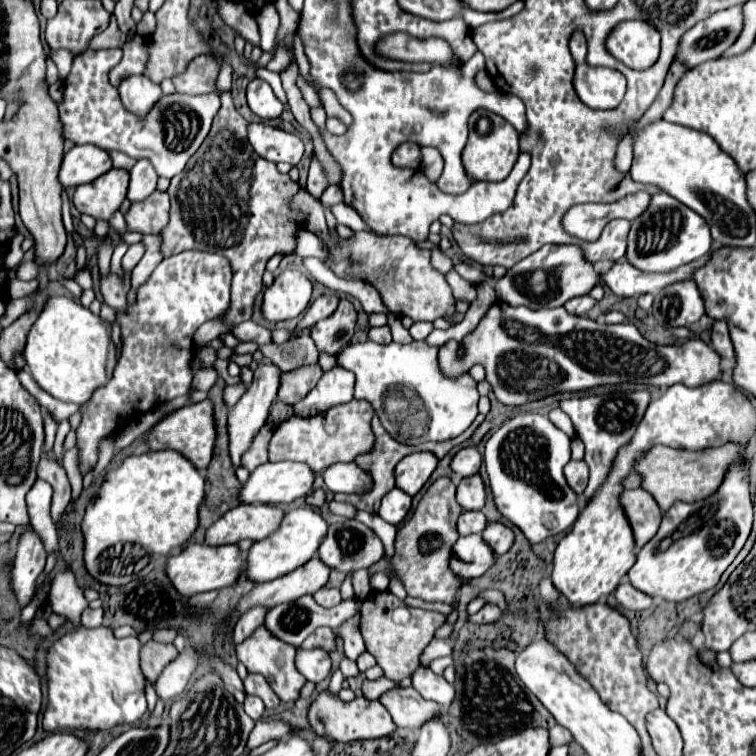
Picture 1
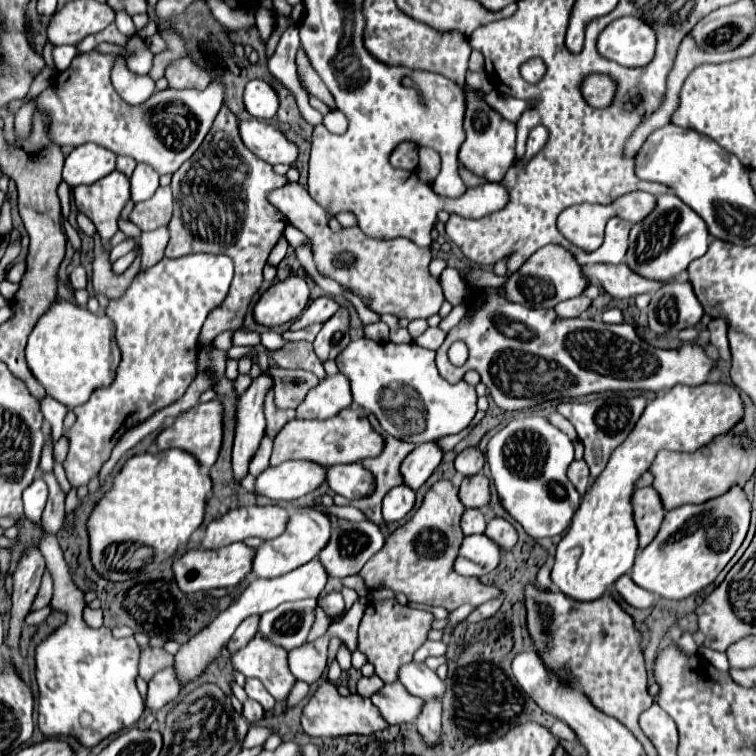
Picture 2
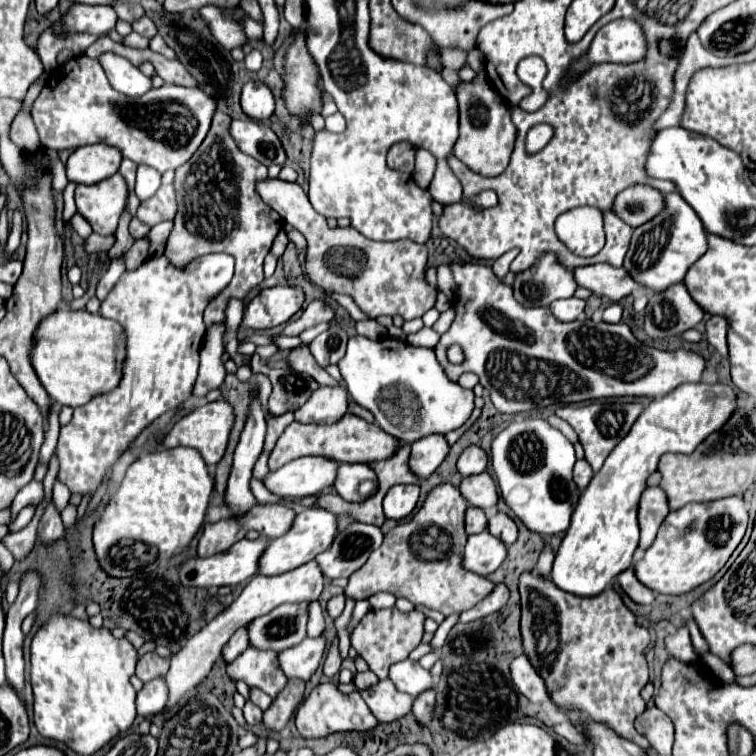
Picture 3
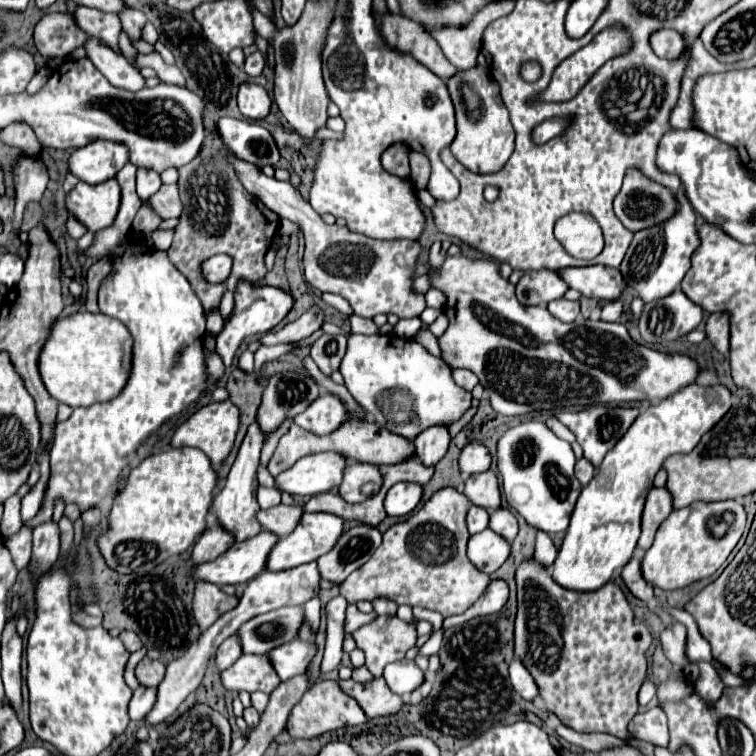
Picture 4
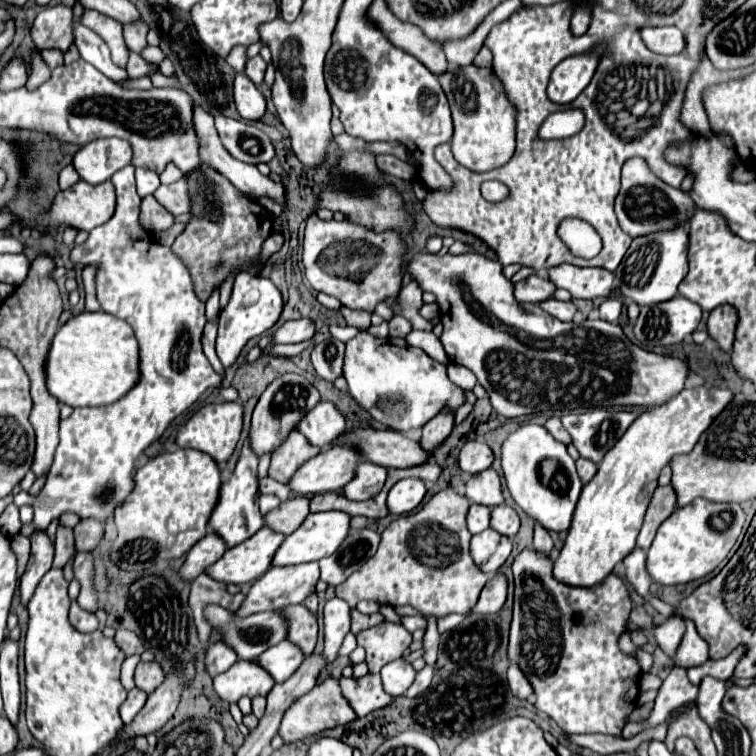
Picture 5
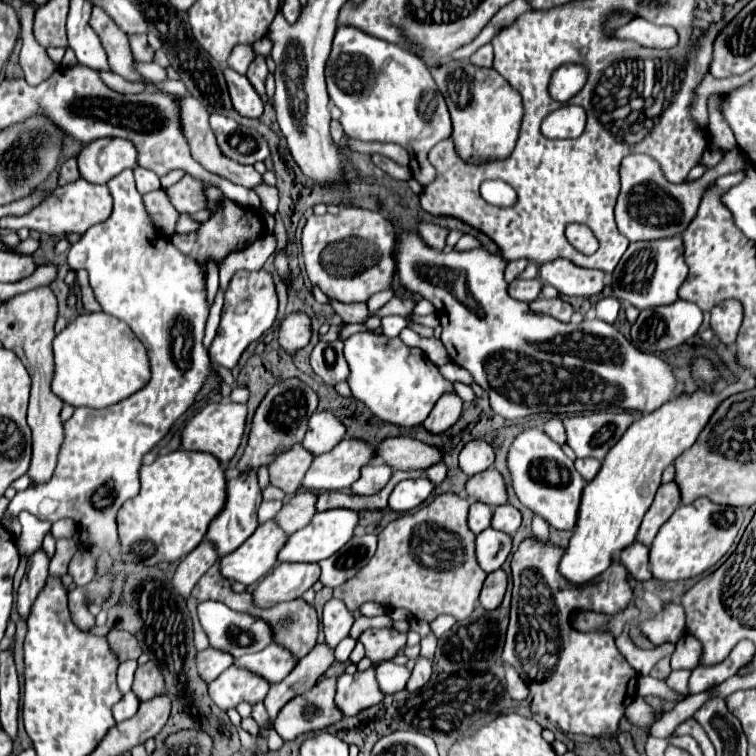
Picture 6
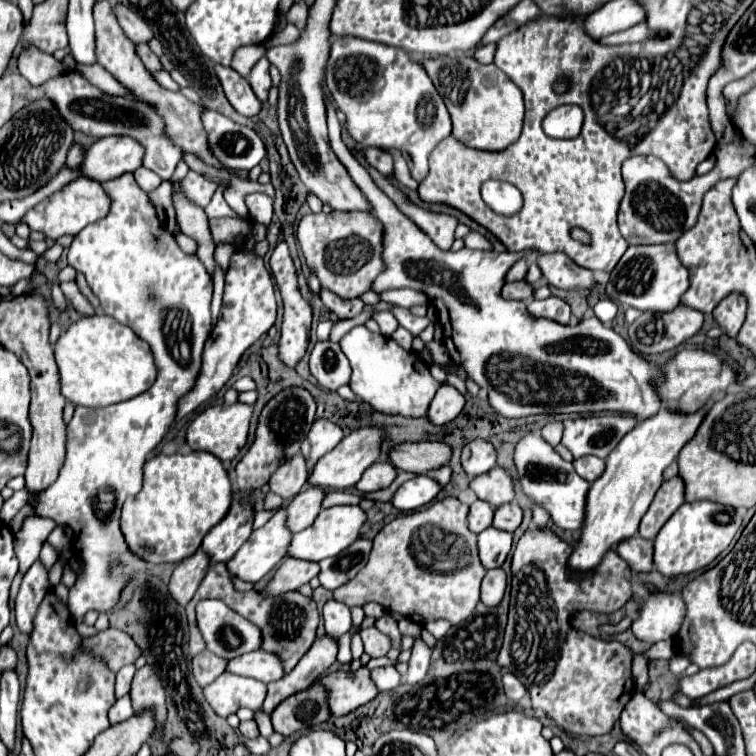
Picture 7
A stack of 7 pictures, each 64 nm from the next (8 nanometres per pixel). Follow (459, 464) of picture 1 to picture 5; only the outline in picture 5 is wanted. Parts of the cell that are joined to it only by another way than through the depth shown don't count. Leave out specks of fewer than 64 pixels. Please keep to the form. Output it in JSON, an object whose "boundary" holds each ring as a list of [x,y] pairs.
{"boundary":[[[468,442],[460,452],[460,470],[466,474],[478,474],[492,466],[494,454],[484,442]]]}

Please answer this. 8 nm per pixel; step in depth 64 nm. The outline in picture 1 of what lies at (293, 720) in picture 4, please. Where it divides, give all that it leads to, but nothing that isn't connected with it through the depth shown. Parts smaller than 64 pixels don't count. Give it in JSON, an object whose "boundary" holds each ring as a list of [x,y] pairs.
{"boundary":[[[322,690],[316,700],[312,702],[308,710],[308,724],[310,730],[316,736],[328,736],[338,742],[352,742],[352,740],[366,740],[366,738],[380,738],[388,736],[390,732],[396,730],[392,718],[388,716],[388,710],[376,702],[376,700],[366,700],[362,696],[354,698],[352,702],[342,702],[336,694],[330,690]]]}

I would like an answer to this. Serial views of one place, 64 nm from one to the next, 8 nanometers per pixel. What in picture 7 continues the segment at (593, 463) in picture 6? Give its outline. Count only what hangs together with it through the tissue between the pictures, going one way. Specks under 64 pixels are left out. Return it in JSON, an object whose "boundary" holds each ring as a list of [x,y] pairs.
{"boundary":[[[582,456],[582,458],[578,458],[578,462],[574,460],[572,464],[574,464],[574,468],[578,468],[578,474],[584,480],[588,480],[590,484],[594,480],[598,480],[606,470],[606,462],[602,458],[598,458],[598,456]]]}

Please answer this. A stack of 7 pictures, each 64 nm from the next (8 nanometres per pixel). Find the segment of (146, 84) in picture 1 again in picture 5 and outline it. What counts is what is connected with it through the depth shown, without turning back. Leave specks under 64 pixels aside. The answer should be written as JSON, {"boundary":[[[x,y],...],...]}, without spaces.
{"boundary":[[[74,2],[72,12],[74,12],[72,34],[74,34],[74,44],[80,52],[80,58],[86,60],[88,64],[92,64],[94,68],[98,68],[104,76],[108,76],[114,82],[128,80],[126,70],[116,68],[116,64],[110,60],[110,52],[108,52],[108,46],[104,44],[104,40],[100,40],[100,36],[96,32],[92,32],[90,28],[80,24],[80,18],[84,14],[84,6],[80,2]]]}

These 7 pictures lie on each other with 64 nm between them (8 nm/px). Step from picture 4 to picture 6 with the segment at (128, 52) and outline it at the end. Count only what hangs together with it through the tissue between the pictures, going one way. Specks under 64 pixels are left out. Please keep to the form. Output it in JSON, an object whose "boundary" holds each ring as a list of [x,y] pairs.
{"boundary":[[[136,62],[136,70],[138,70],[138,74],[142,74],[150,82],[166,82],[168,80],[166,70],[162,66],[158,66],[156,62],[154,64],[140,64],[140,62]]]}

